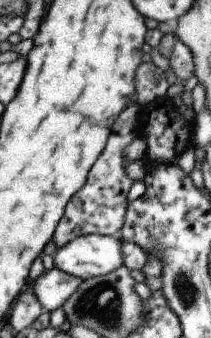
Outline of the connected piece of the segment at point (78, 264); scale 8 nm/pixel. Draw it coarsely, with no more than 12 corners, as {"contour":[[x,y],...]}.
{"contour":[[116,236],[76,237],[53,255],[82,280],[124,265]]}

